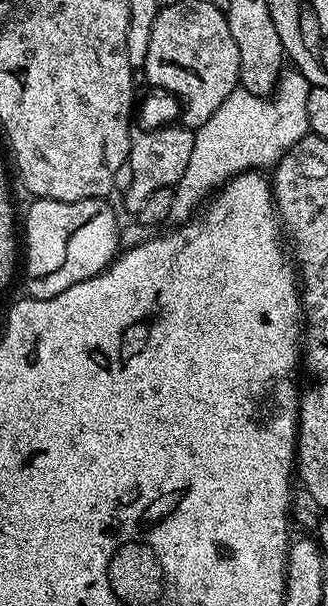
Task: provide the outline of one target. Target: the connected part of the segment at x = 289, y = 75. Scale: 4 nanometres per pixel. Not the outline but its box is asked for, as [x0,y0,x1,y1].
[172,69,309,221]

